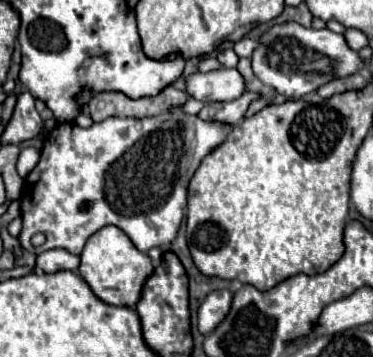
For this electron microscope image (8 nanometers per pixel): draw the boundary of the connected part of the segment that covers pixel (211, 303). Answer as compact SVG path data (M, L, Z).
M221 289L221 291L209 293L199 307L199 331L203 335L211 333L217 327L217 323L225 319L225 315L229 313L229 307L231 307L231 291Z

